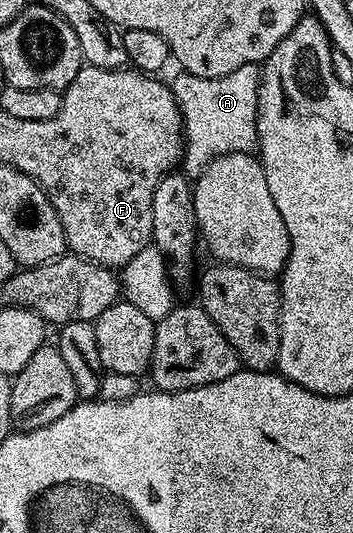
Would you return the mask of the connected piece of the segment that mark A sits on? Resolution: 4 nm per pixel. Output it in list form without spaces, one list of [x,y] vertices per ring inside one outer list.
[[[239,66],[239,70],[231,70],[231,74],[223,74],[223,78],[199,78],[184,70],[178,73],[171,80],[171,87],[181,107],[181,127],[185,130],[184,171],[196,178],[211,161],[228,152],[252,153],[257,147],[260,67]]]

